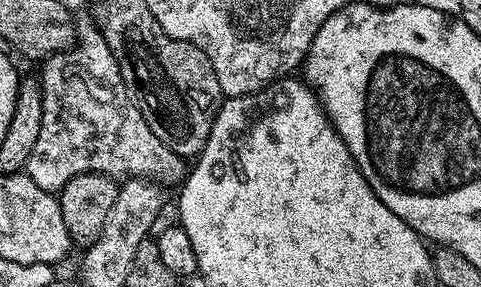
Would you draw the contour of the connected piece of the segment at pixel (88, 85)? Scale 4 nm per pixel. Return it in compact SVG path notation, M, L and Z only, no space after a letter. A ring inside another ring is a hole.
M79 20L73 46L41 62L44 115L40 115L40 135L32 155L28 155L24 172L36 187L53 194L68 179L85 173L181 186L188 172L187 158L176 155L176 151L164 147L152 135L152 127L144 123L144 115L130 100L120 67L102 37L101 28L91 21Z

